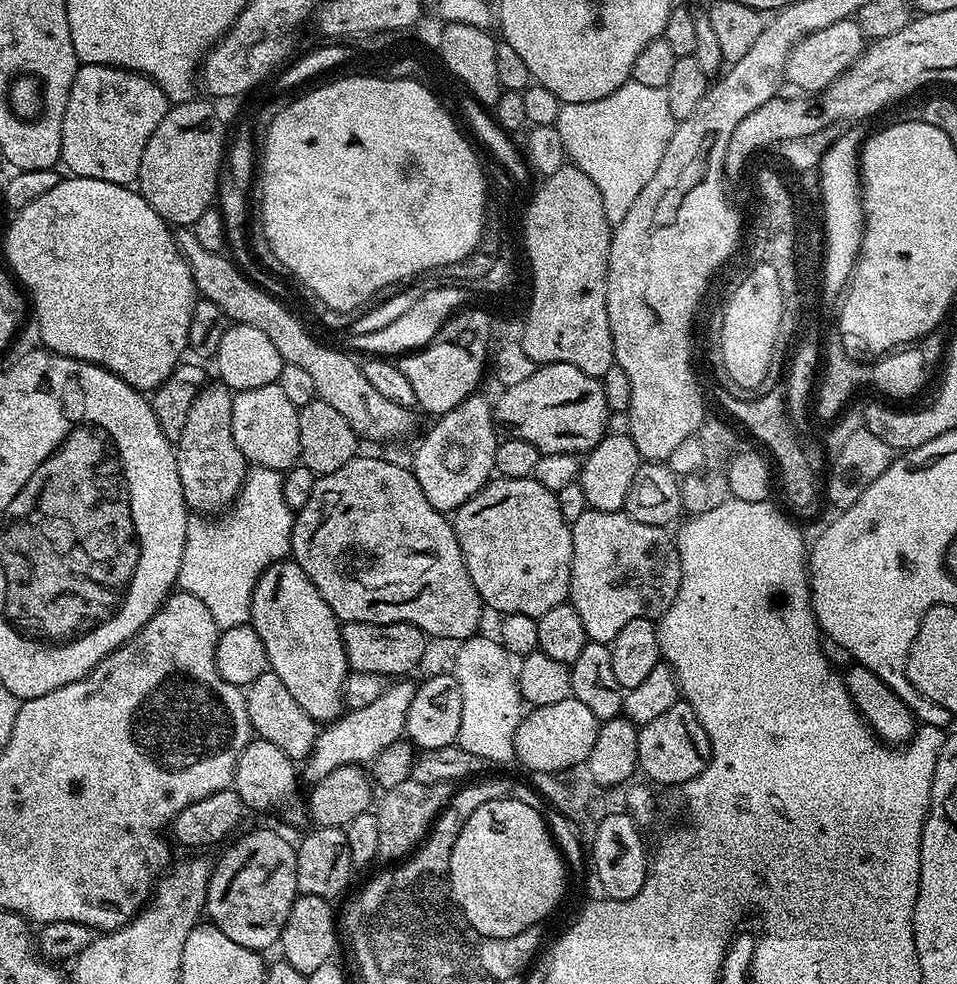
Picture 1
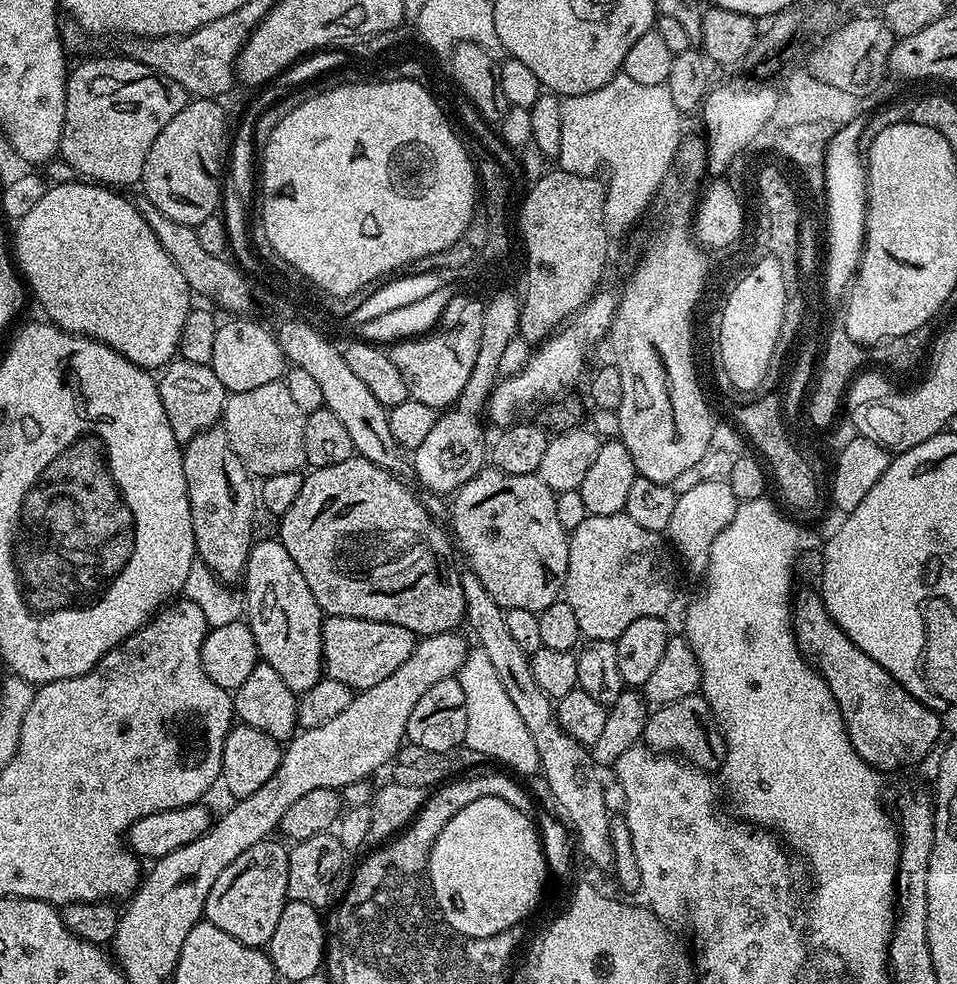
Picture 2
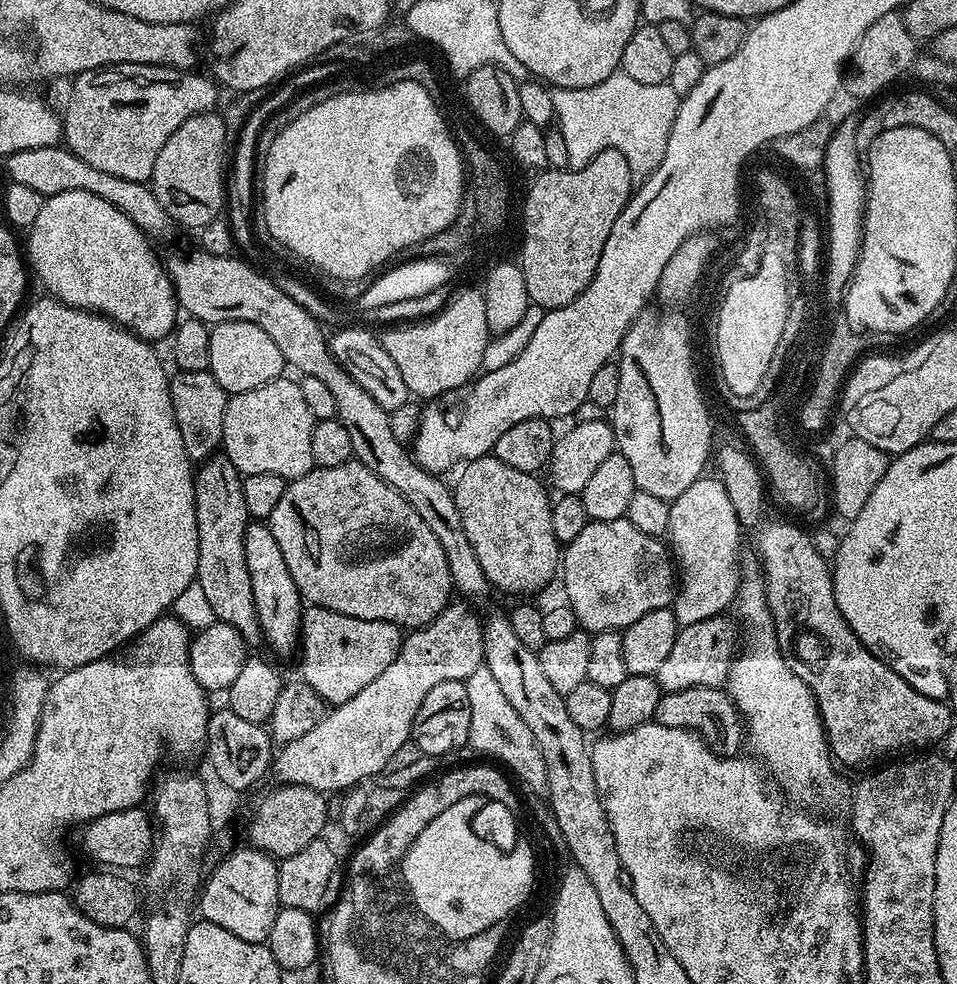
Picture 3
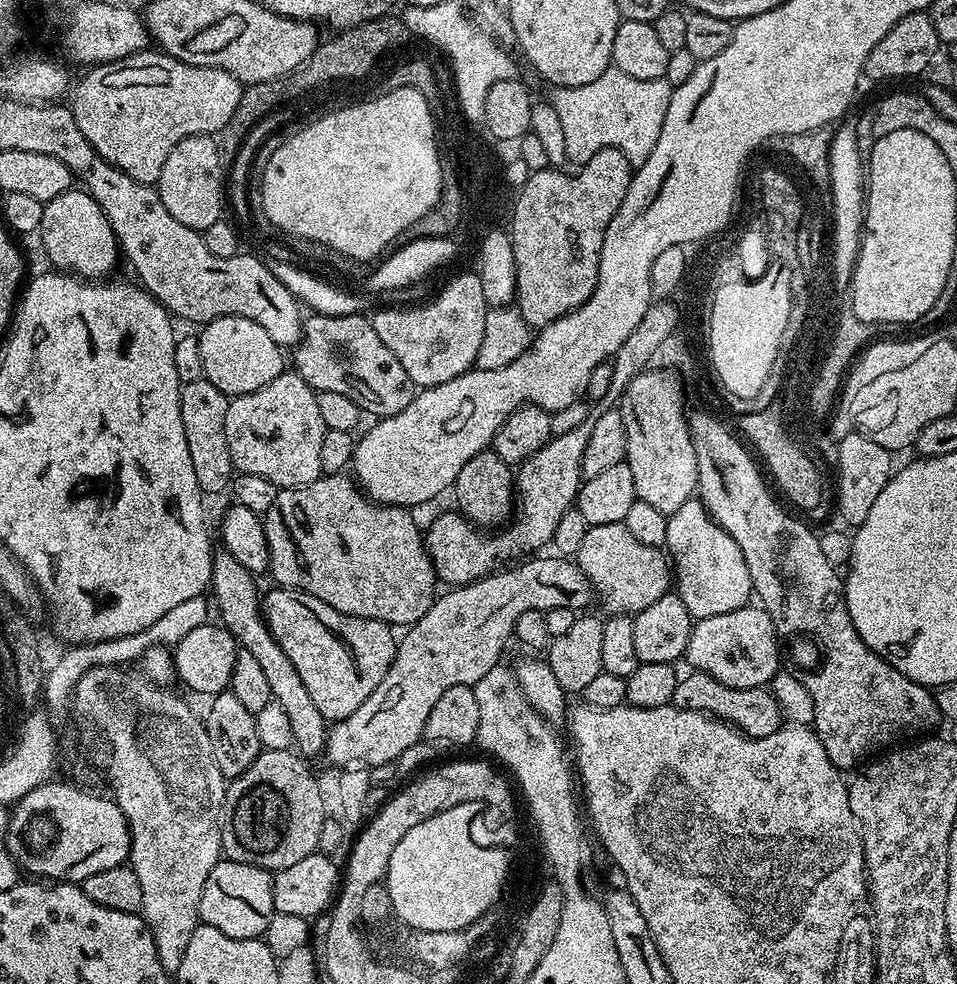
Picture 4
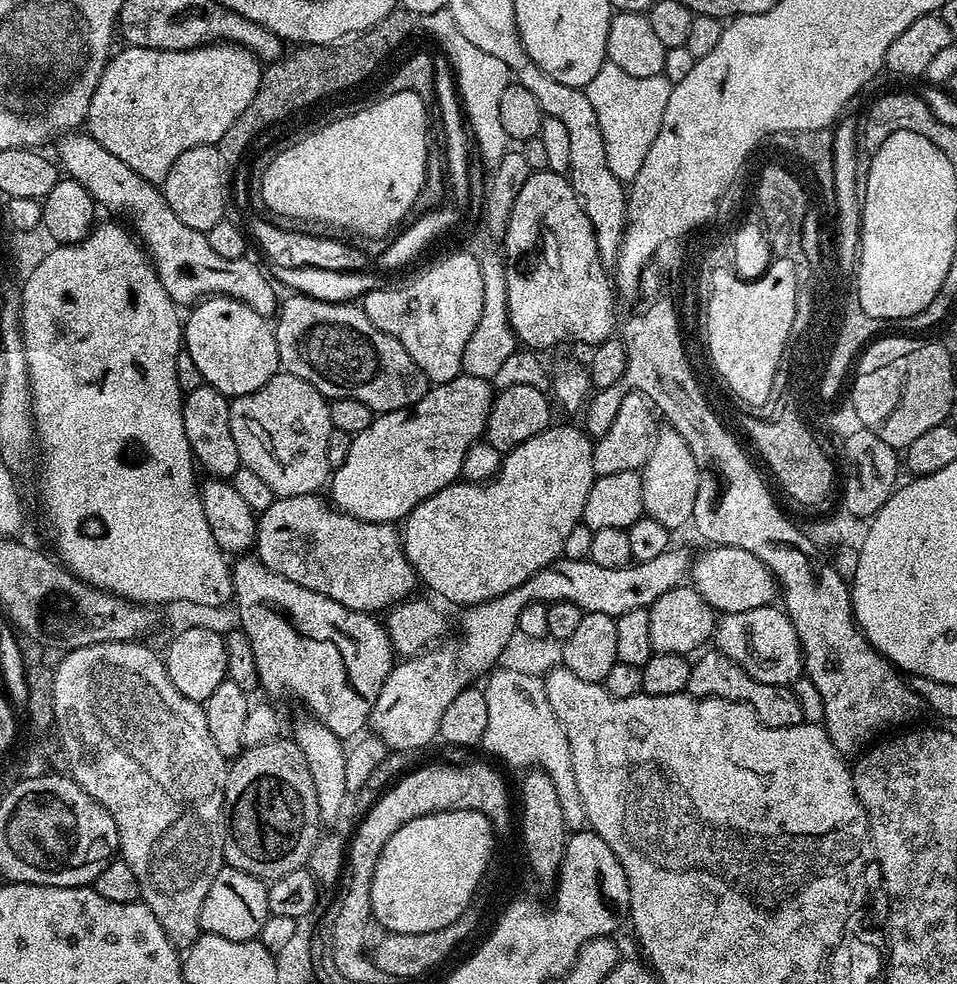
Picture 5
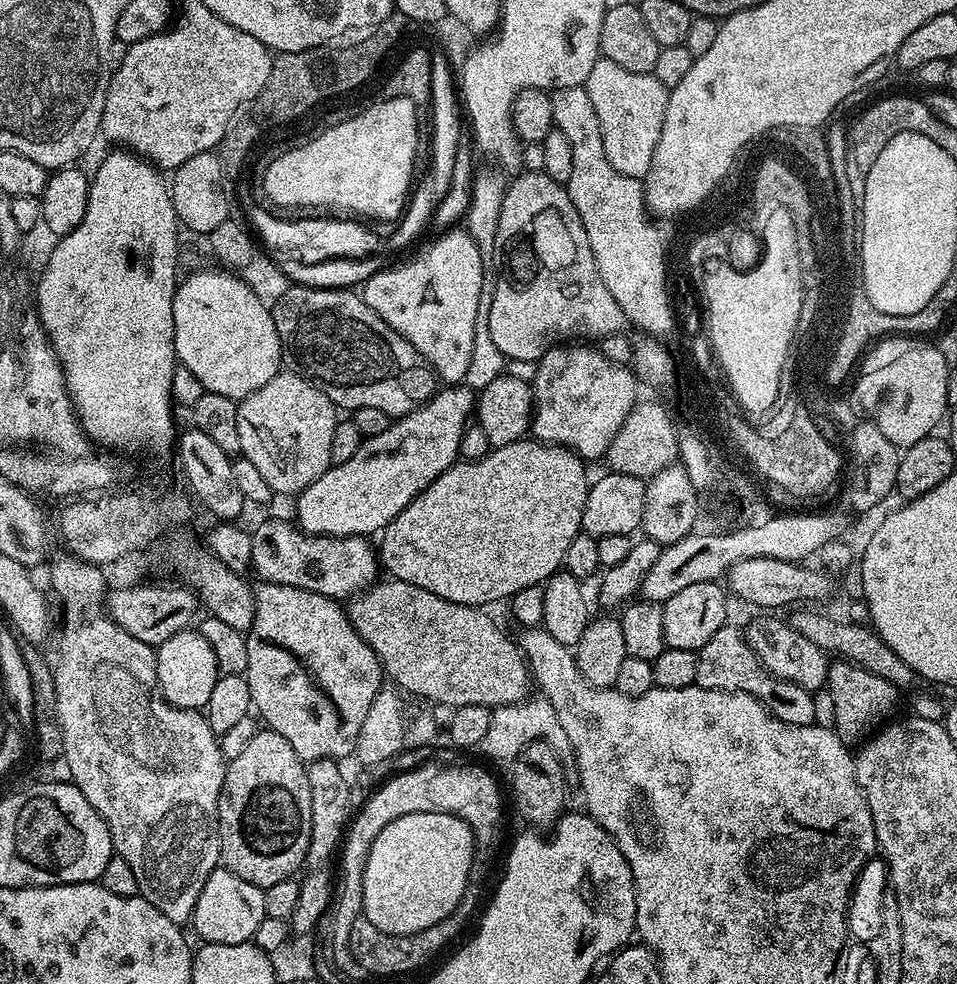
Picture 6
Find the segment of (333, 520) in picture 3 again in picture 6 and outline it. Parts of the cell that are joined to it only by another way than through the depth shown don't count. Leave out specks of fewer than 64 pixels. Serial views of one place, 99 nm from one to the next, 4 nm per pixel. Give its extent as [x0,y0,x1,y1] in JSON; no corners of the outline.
[250,519,382,602]

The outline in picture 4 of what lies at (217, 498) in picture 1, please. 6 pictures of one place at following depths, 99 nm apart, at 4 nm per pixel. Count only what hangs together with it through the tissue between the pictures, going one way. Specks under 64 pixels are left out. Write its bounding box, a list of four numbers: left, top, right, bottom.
[210,550,329,758]

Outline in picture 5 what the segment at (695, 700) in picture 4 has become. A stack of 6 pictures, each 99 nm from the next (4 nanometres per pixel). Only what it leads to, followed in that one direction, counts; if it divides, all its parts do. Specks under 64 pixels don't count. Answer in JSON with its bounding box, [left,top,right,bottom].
[687,650,806,728]

